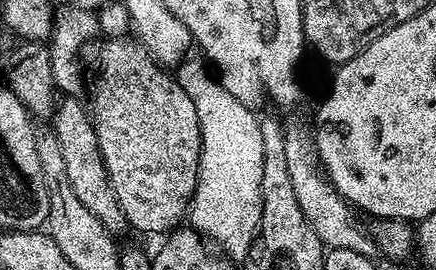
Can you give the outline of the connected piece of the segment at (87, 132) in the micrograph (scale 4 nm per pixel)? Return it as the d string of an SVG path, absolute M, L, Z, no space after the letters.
M66 96L55 105L52 111L52 129L59 141L61 155L64 156L64 166L67 168L68 181L76 197L100 220L104 228L111 232L126 230L128 223L120 204L116 200L116 192L112 192L112 184L108 180L106 165L100 152L98 137L94 131L94 119L91 111L82 107L79 97Z

